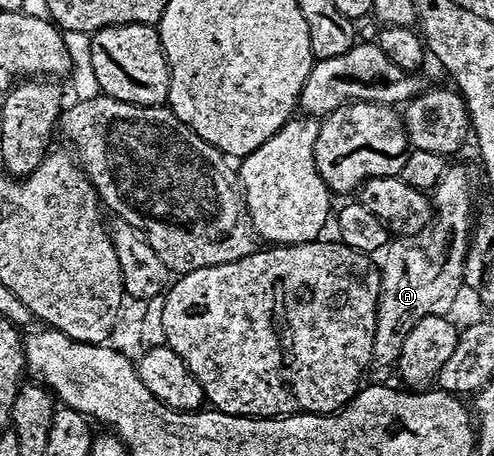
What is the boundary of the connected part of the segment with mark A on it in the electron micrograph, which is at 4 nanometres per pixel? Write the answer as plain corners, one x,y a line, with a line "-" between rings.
462,165
445,168
432,191
433,216
413,239
400,237
385,248
380,261
379,303
376,306
372,363
376,367
393,366
411,329
423,317
447,315
463,285
465,255
474,222
472,179

